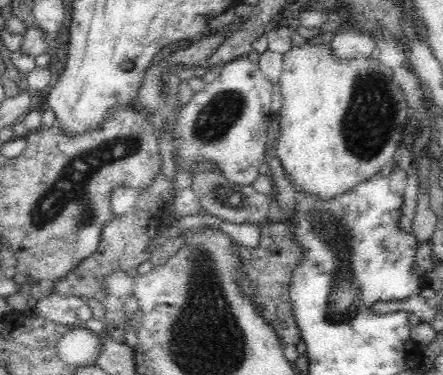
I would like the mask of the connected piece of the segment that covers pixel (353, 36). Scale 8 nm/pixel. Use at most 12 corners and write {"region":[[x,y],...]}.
{"region":[[341,29],[330,41],[335,59],[369,57],[376,38]]}

